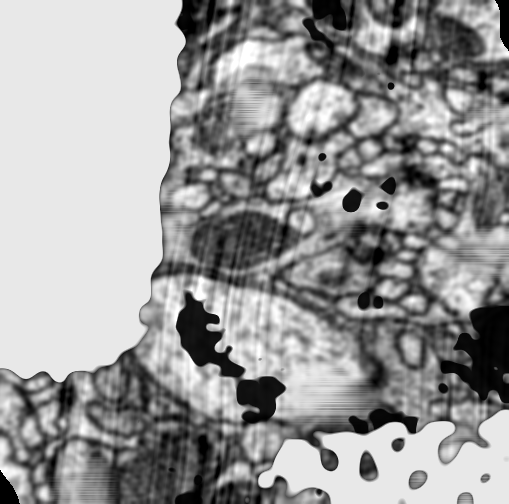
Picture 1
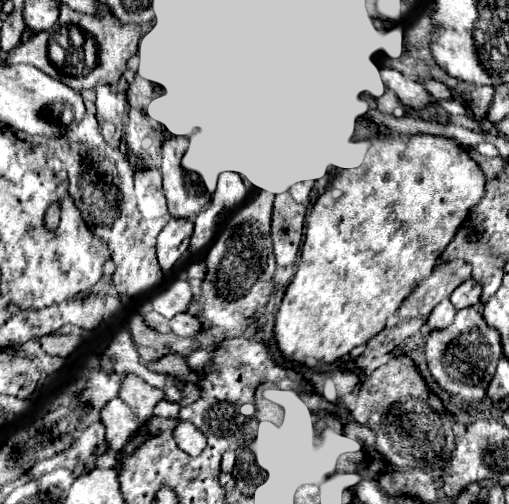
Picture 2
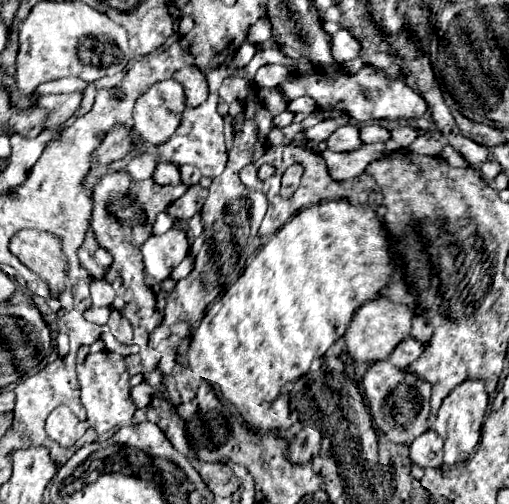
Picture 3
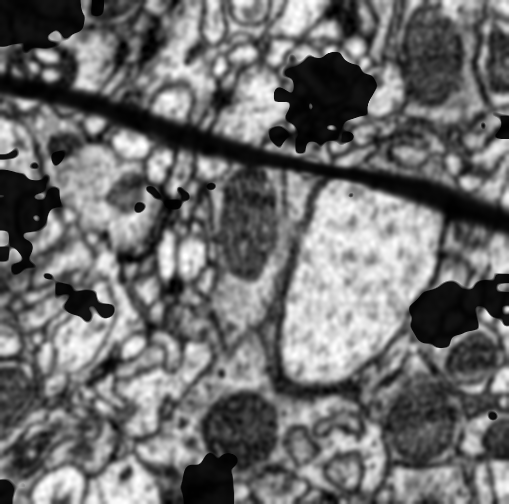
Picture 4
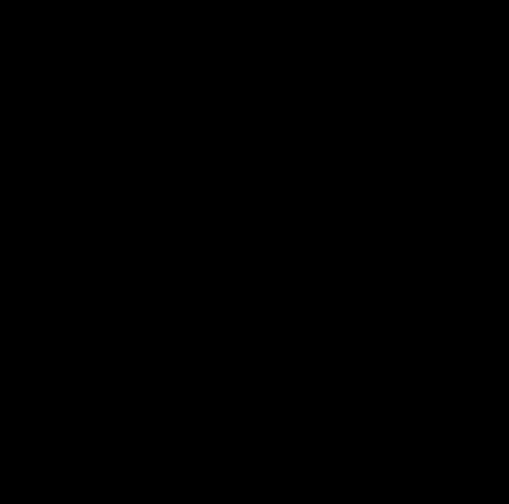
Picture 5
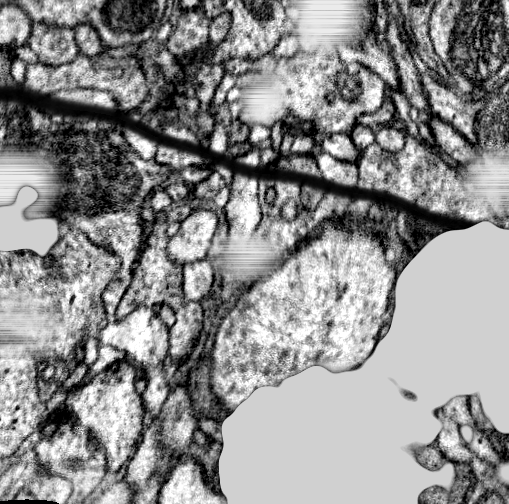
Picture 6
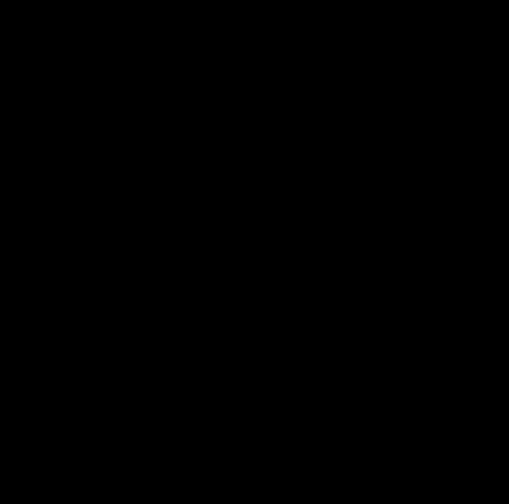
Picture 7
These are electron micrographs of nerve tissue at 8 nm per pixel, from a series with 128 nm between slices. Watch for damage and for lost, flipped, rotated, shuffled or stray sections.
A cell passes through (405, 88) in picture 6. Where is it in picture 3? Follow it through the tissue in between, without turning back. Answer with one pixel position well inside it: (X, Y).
(482, 134)

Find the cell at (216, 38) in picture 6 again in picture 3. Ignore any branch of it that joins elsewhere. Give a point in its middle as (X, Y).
(259, 33)

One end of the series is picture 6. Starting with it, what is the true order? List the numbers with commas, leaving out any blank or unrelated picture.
6, 3, 1, 4, 2

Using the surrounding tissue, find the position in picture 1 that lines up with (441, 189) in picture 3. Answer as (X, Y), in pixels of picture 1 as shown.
(404, 371)

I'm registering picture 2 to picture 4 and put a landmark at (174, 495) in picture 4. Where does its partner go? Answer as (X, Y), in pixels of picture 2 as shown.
(166, 484)

